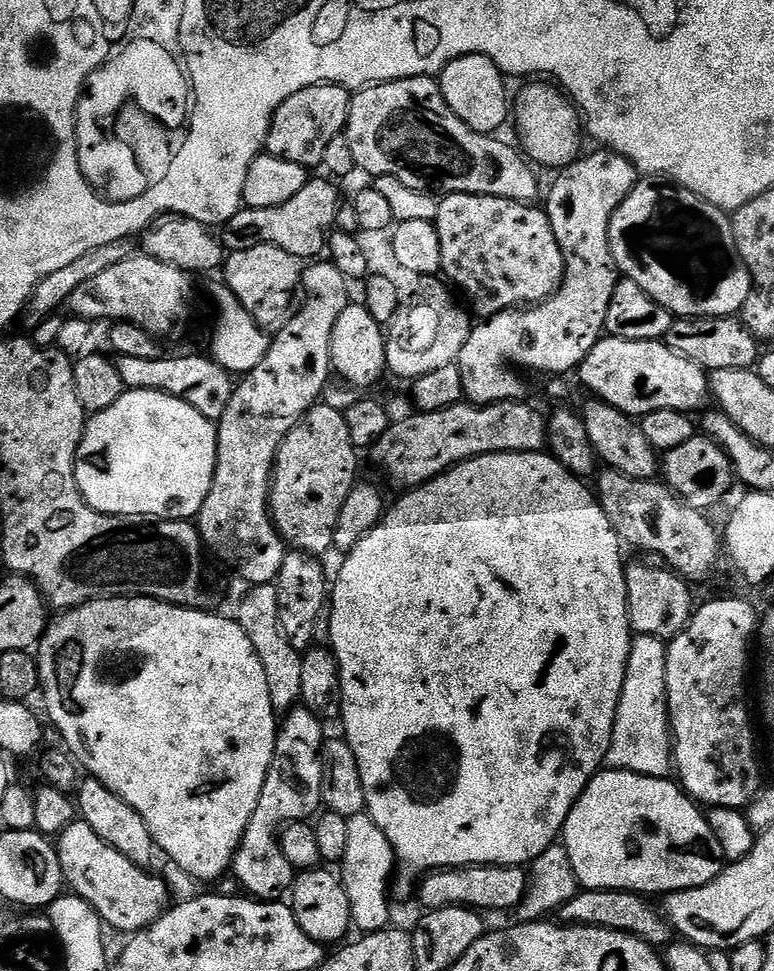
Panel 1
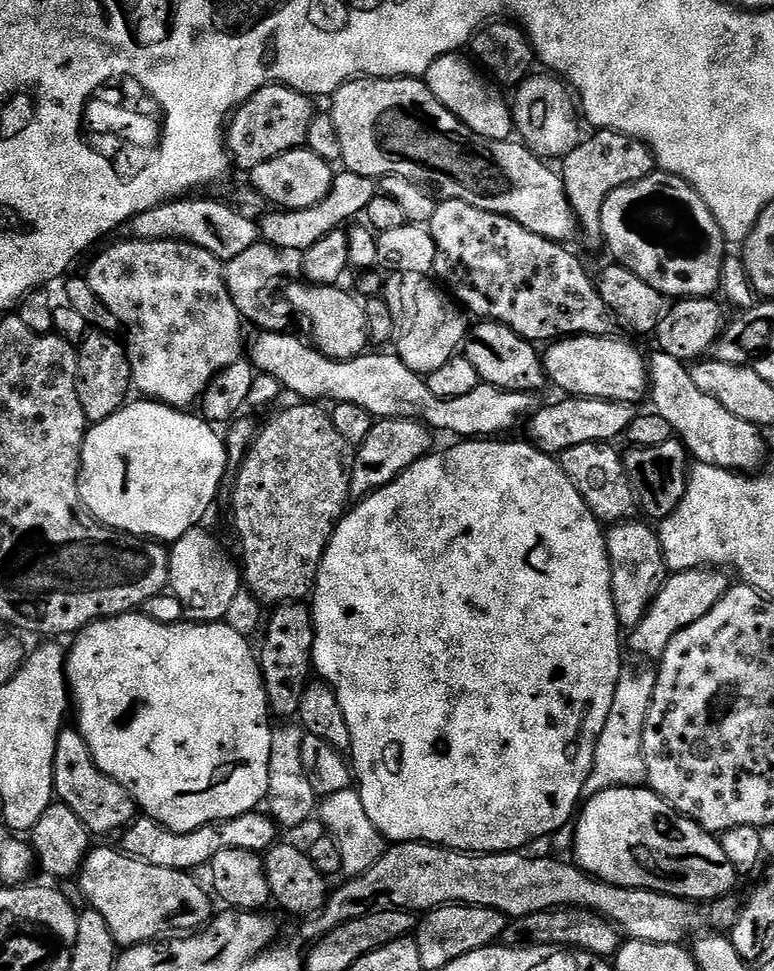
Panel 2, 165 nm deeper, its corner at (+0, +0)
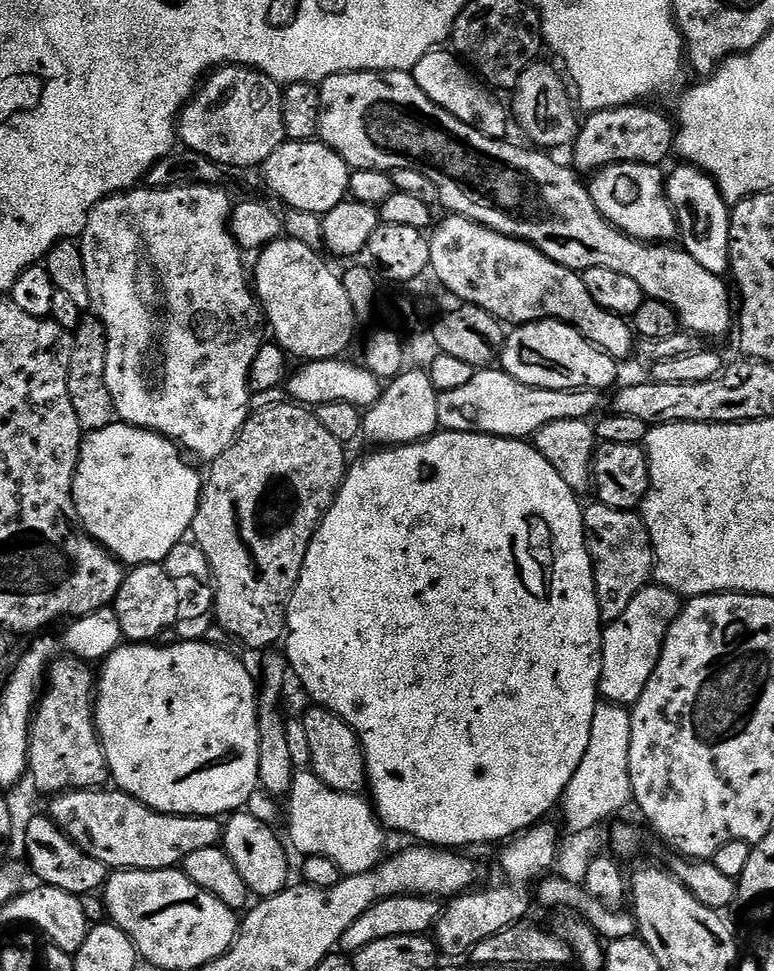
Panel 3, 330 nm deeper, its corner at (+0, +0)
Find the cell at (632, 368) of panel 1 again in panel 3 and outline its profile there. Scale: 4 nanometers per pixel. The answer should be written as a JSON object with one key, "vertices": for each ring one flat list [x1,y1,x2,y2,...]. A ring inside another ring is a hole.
{"vertices":[[539,320,513,327,507,333,498,364,503,371,518,378,518,382,546,390,605,390,616,380,617,361,590,343,572,325,564,324,561,320]]}

